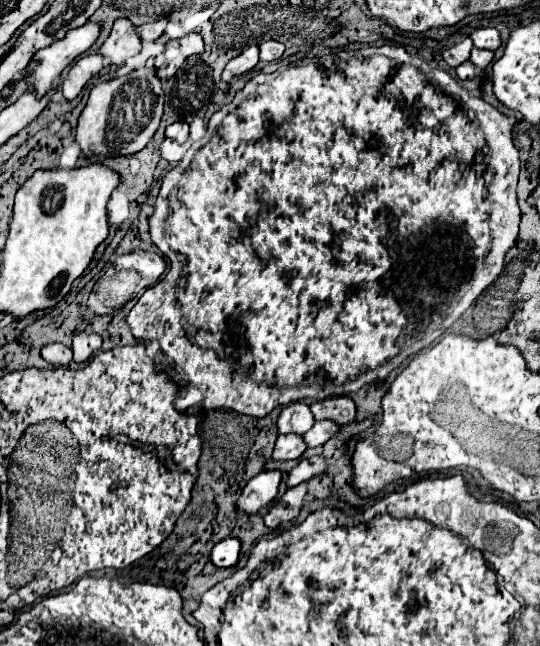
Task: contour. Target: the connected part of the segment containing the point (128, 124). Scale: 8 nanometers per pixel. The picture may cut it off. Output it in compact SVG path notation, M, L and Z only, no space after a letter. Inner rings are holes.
M145 66L129 72L121 78L111 78L97 84L87 100L85 110L79 116L79 124L75 128L75 138L85 156L117 156L117 154L135 154L147 146L153 134L159 128L159 120L163 116L165 92L163 80L157 76L155 66Z

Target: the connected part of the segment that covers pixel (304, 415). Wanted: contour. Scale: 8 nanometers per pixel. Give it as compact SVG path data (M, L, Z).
M293 402L283 406L277 420L277 428L281 434L289 434L289 432L305 434L313 424L315 424L315 416L305 402Z

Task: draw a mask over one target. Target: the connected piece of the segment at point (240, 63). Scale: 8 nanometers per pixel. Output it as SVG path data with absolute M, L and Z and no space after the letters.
M249 46L239 56L235 56L233 60L229 60L227 70L233 72L235 76L241 76L241 74L253 70L257 66L257 62L259 62L259 48L257 46Z

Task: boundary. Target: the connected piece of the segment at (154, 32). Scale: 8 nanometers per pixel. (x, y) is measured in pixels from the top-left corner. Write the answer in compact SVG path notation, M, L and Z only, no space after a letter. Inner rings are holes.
M161 18L161 20L157 20L157 22L149 22L149 24L139 26L137 30L139 30L139 34L141 34L141 40L145 40L145 42L155 42L155 40L165 32L167 22L169 22L169 18Z

